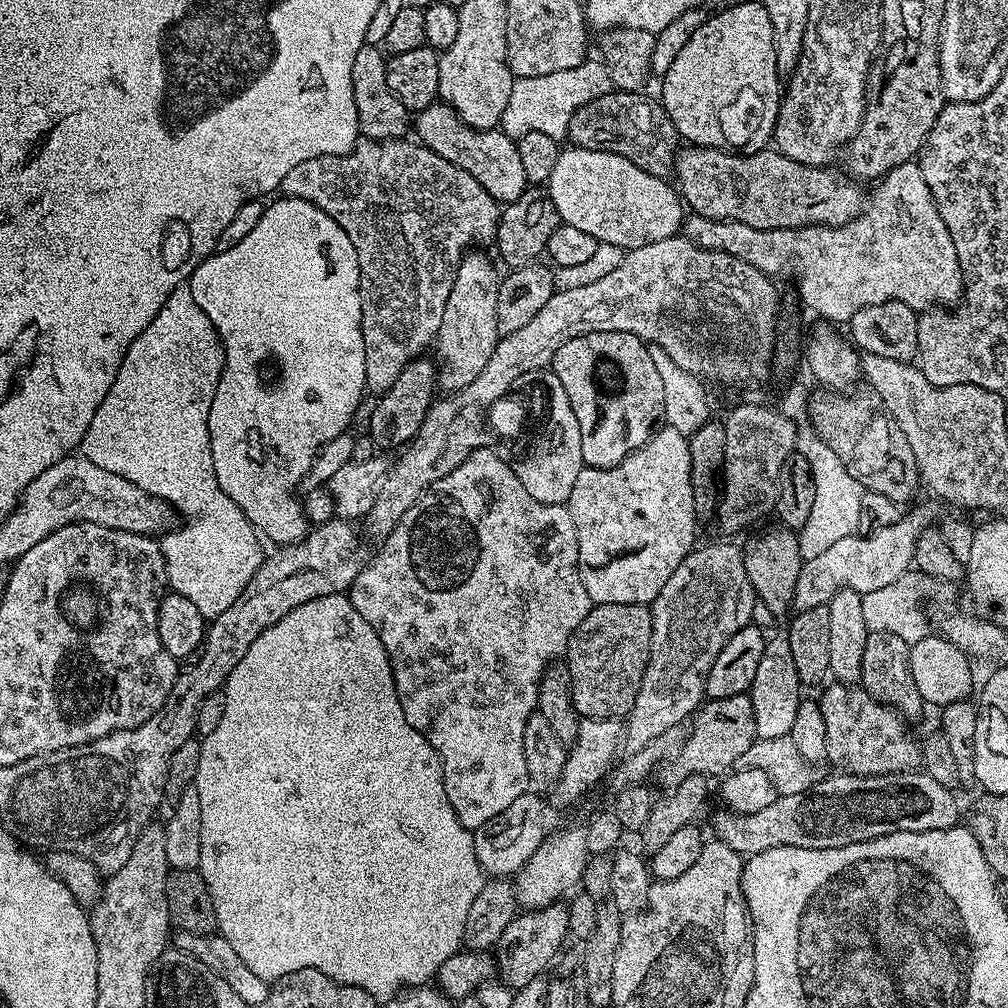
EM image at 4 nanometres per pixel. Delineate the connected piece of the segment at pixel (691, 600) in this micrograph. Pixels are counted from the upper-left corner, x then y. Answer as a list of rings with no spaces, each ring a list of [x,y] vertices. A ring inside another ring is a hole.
[[[732,544],[700,547],[693,547],[650,605],[650,654],[642,686],[638,686],[638,698],[634,698],[634,706],[626,718],[629,749],[646,746],[672,728],[680,728],[683,720],[700,708],[705,699],[704,679],[710,674],[710,666],[714,666],[714,658],[722,654],[722,646],[738,630],[753,623],[758,599],[744,569],[743,551]]]

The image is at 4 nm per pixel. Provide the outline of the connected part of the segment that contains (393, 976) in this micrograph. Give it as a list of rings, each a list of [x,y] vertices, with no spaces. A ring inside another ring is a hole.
[[[347,595],[314,598],[294,610],[290,610],[290,614],[286,614],[281,620],[271,624],[255,640],[250,646],[246,658],[242,658],[242,662],[238,662],[238,666],[234,666],[234,670],[228,676],[228,682],[222,691],[226,698],[226,710],[222,713],[222,722],[219,724],[218,730],[214,730],[214,734],[203,737],[198,758],[198,774],[194,781],[194,786],[198,790],[198,802],[202,802],[202,858],[198,870],[210,890],[210,898],[214,902],[214,914],[219,935],[224,936],[226,942],[230,942],[230,947],[238,954],[238,958],[242,958],[242,962],[246,962],[246,966],[250,966],[250,970],[254,970],[254,974],[258,974],[258,978],[269,982],[281,980],[286,974],[294,974],[298,970],[317,968],[322,970],[322,974],[337,980],[339,984],[349,984],[366,989],[378,1002],[392,999],[403,992],[405,988],[427,985],[435,977],[442,962],[446,962],[446,958],[461,951],[466,918],[469,917],[470,906],[473,905],[474,898],[477,897],[486,881],[486,875],[475,854],[475,844],[472,841],[473,833],[464,828],[462,822],[458,822],[458,818],[450,806],[450,798],[446,796],[444,767],[440,761],[440,755],[434,750],[434,746],[430,746],[426,742],[422,733],[414,730],[414,726],[410,726],[410,722],[406,722],[406,714],[396,689],[396,679],[392,673],[392,663],[378,638],[378,634],[374,634],[370,622],[366,622],[366,618],[362,618],[362,614],[358,614],[358,610],[354,610],[351,599]]]

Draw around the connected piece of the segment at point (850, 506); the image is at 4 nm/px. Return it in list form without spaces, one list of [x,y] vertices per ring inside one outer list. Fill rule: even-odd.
[[[797,423],[796,446],[799,455],[810,462],[810,474],[814,474],[814,506],[810,510],[810,518],[806,518],[806,526],[798,530],[800,552],[807,558],[823,554],[829,546],[834,546],[834,542],[860,532],[862,494],[865,490],[854,474],[842,466],[842,458],[830,450],[830,446],[816,433],[811,423]]]

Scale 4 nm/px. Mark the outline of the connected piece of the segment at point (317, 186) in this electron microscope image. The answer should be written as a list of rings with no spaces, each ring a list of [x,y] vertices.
[[[412,138],[391,140],[361,139],[351,152],[341,156],[319,156],[318,158],[306,158],[294,166],[294,170],[288,171],[286,178],[282,178],[279,191],[287,198],[298,198],[302,202],[310,202],[318,206],[318,210],[326,210],[342,230],[354,242],[354,254],[358,254],[358,270],[360,271],[360,297],[362,298],[362,338],[366,346],[366,388],[369,393],[379,394],[390,390],[398,379],[398,374],[406,370],[406,366],[412,360],[423,357],[424,352],[429,351],[430,345],[438,334],[438,326],[442,326],[442,310],[446,310],[446,298],[450,298],[450,286],[454,286],[454,274],[462,262],[465,252],[473,246],[484,246],[484,243],[495,241],[496,226],[500,223],[501,205],[496,199],[486,192],[476,179],[466,170],[446,162],[446,158],[439,156],[434,150],[430,150],[423,142],[417,142]]]

